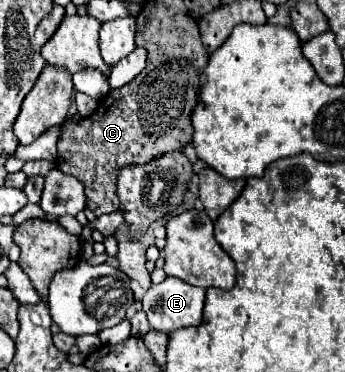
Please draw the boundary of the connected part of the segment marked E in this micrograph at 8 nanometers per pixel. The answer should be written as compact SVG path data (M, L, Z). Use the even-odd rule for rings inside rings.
M166 277L146 291L142 309L146 311L152 329L172 333L180 327L200 323L204 297L206 289L192 287L176 277Z

